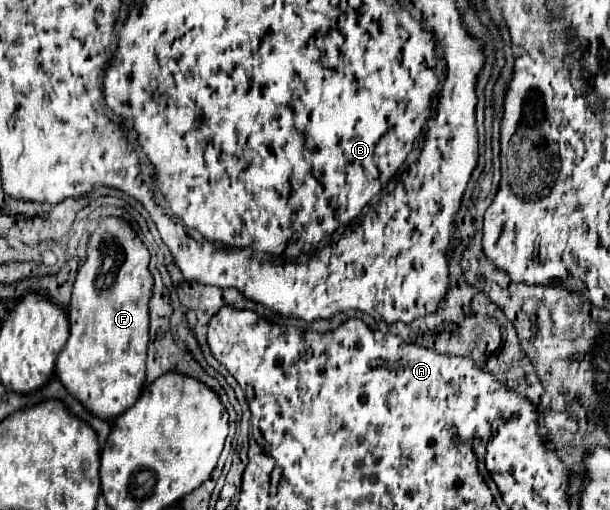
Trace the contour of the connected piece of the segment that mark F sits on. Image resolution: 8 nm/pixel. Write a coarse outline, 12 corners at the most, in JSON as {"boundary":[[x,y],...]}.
{"boundary":[[102,217],[56,375],[116,419],[146,379],[150,253]]}

